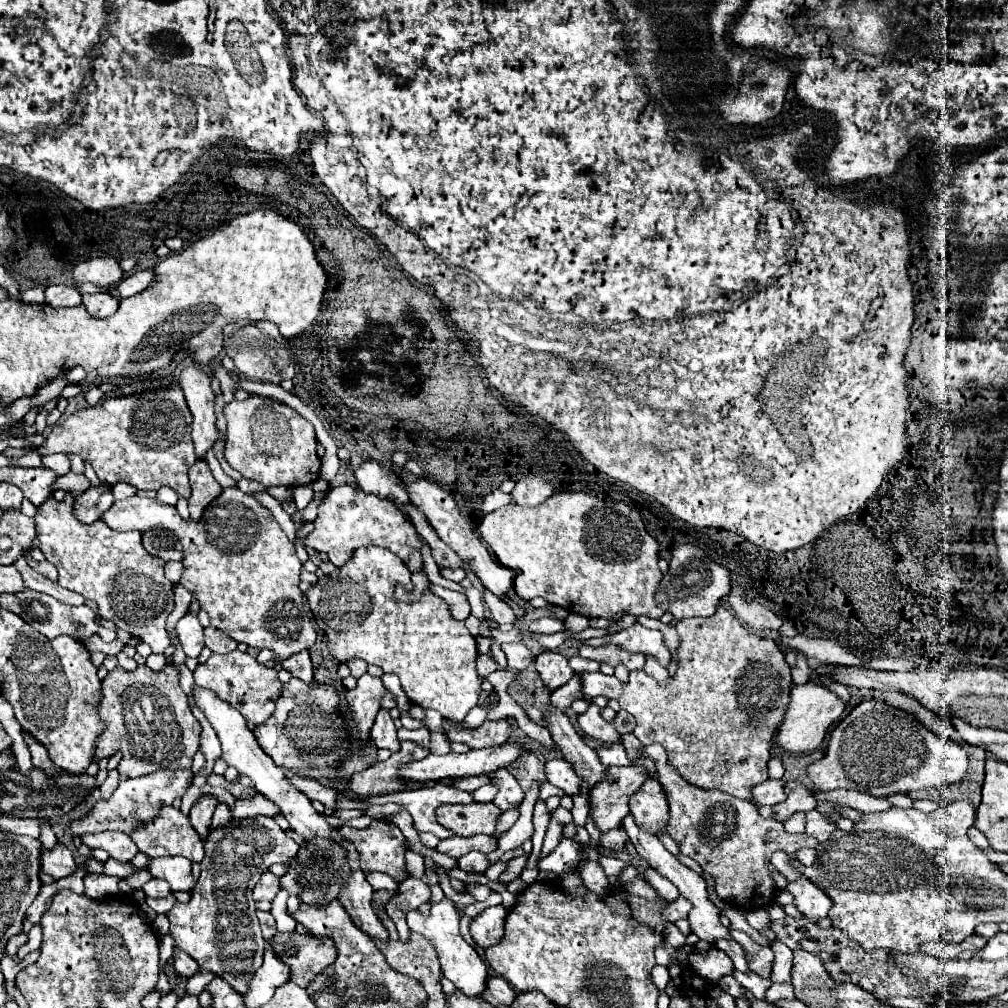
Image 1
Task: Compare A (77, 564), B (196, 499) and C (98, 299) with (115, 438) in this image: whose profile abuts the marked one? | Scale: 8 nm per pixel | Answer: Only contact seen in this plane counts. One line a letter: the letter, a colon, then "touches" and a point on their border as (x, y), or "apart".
A: apart
B: touches (189, 480)
C: apart

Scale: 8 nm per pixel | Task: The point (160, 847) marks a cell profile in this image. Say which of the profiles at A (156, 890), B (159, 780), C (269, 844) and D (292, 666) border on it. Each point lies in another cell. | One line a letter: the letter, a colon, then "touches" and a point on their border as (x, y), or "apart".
A: apart
B: touches (151, 820)
C: touches (203, 851)
D: apart

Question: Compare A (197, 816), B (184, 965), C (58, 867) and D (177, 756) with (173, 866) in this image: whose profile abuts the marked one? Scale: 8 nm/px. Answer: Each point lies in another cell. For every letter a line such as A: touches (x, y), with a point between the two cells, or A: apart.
A: apart
B: apart
C: apart
D: apart

